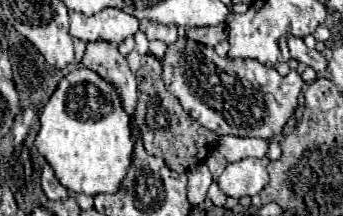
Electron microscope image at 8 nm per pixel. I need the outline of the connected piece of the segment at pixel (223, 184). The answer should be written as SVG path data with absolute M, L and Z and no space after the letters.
M244 158L234 164L228 164L218 178L220 190L230 198L254 196L268 184L268 172L262 160Z

